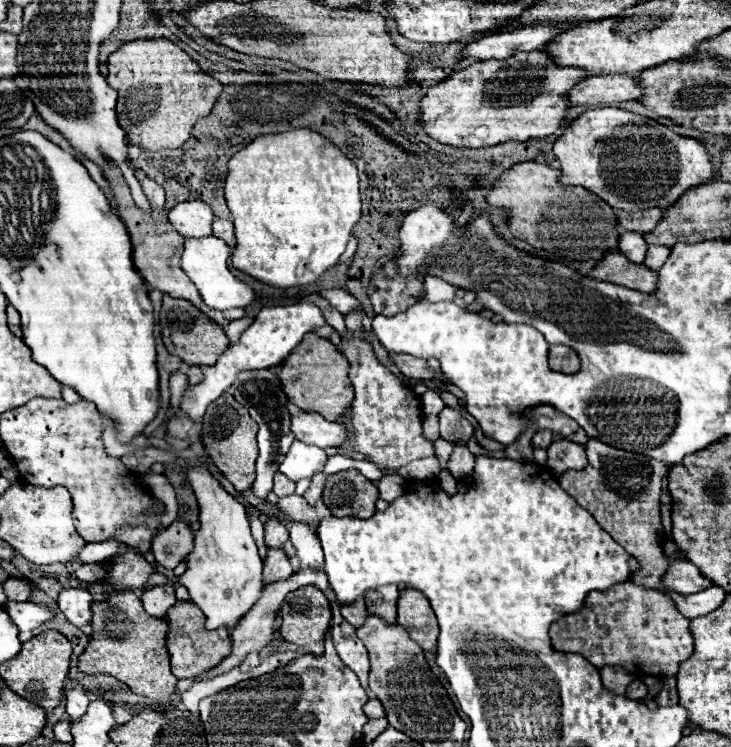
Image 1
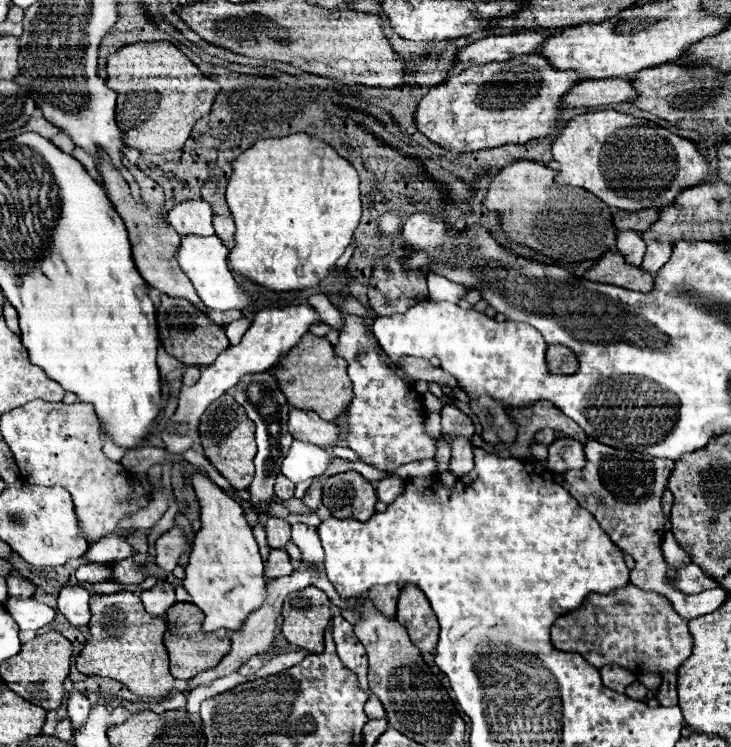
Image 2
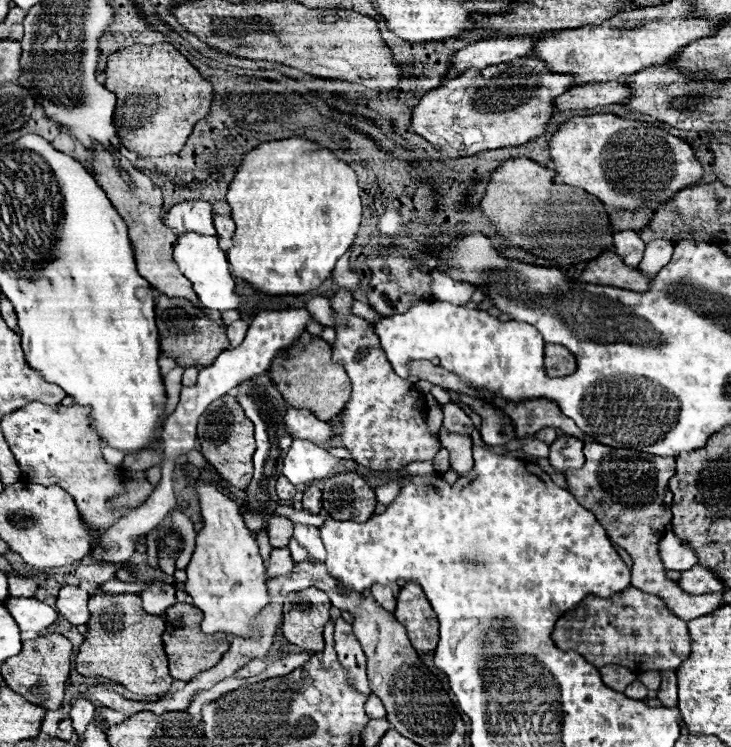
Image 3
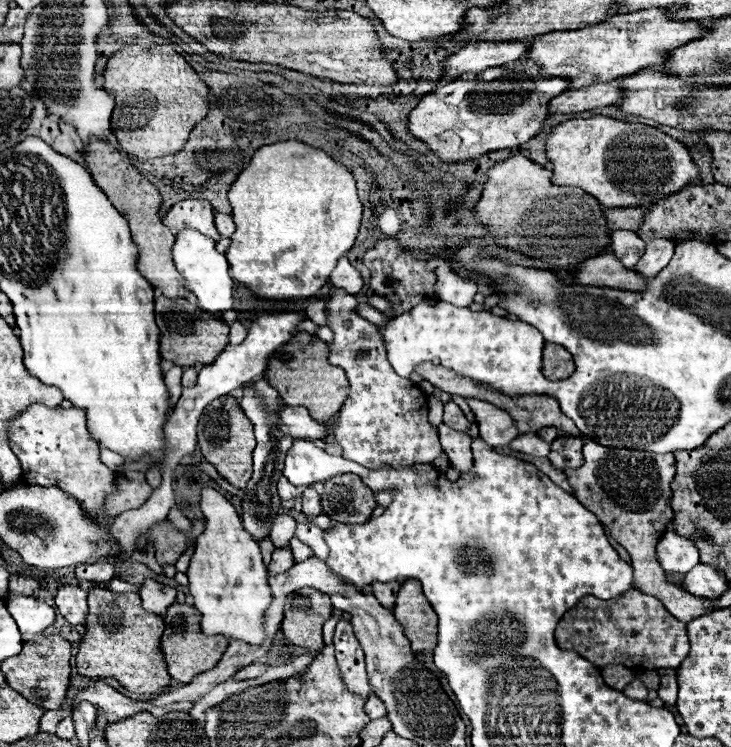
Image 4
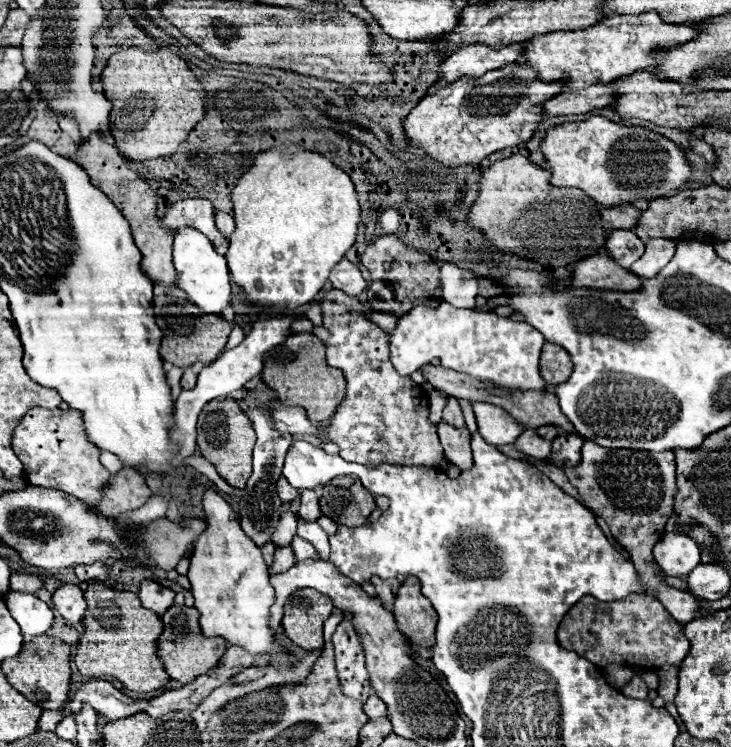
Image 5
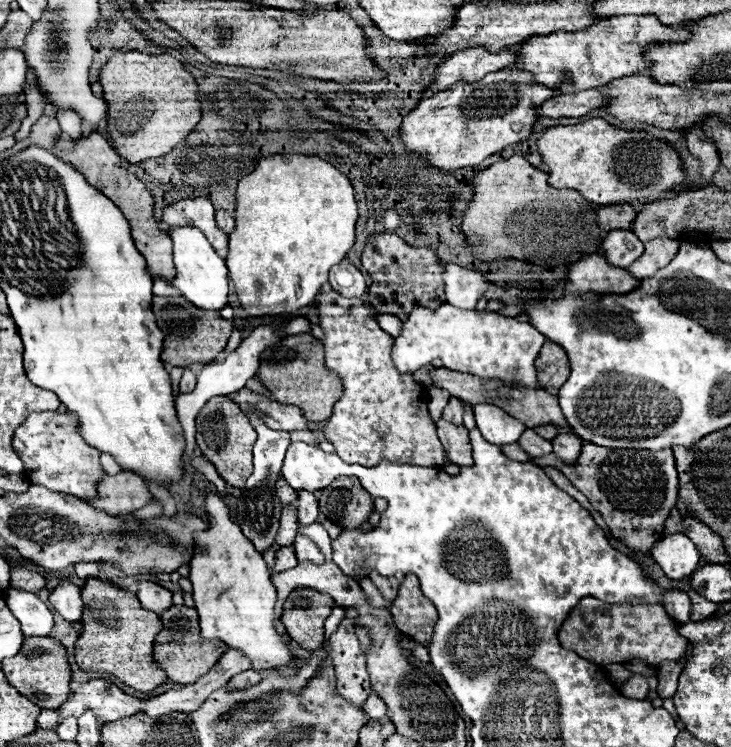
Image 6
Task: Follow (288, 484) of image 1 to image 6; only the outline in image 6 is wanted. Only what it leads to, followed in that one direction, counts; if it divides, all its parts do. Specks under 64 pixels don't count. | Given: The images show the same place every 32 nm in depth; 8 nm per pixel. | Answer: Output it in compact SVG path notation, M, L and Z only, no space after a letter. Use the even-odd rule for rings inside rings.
M280 478L280 480L276 482L276 494L278 494L278 498L282 500L282 504L290 504L290 502L294 502L294 500L298 498L298 492L296 492L294 488L290 488L284 478Z

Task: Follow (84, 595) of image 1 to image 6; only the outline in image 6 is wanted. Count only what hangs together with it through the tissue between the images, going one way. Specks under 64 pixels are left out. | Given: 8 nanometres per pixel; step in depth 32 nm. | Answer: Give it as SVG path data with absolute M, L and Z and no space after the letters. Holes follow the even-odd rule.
M70 582L58 584L50 594L50 604L54 610L60 612L60 616L68 622L80 622L84 612L84 602L80 596L80 588Z

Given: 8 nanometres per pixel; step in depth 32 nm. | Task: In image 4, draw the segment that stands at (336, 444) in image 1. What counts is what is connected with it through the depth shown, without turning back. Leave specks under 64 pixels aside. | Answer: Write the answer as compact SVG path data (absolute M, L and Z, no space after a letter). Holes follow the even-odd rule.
M286 406L282 410L282 430L292 438L310 438L310 440L328 440L328 426L314 420L306 408Z

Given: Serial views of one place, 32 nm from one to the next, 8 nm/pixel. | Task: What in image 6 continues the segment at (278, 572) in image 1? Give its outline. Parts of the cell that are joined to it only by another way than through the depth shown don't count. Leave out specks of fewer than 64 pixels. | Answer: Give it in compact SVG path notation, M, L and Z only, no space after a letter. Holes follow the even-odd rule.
M292 546L278 548L278 550L276 550L276 562L274 562L272 572L284 572L284 570L290 570L290 568L294 568L296 564L298 564L298 562L296 562L294 548L292 548Z

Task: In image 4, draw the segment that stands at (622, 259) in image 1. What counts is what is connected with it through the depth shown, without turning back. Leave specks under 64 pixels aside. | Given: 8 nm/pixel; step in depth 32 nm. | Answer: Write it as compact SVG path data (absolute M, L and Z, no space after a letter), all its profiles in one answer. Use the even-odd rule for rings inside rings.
M610 252L596 256L594 260L582 262L576 282L590 284L590 286L632 290L632 292L646 290L646 278L642 274L632 272L630 268L622 266L622 262L618 258L614 258L614 254L610 254Z

